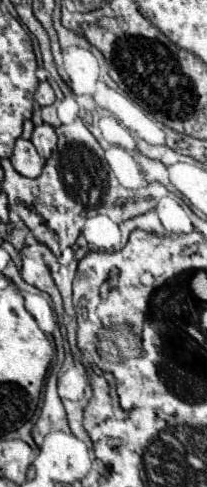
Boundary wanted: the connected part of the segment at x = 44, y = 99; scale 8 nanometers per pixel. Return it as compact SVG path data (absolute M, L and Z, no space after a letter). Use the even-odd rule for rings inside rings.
M42 81L42 83L40 83L40 87L38 87L38 91L36 91L34 99L36 99L36 101L38 101L38 105L42 105L42 107L52 105L52 103L56 101L54 91L52 91L52 87L50 87L46 81Z

